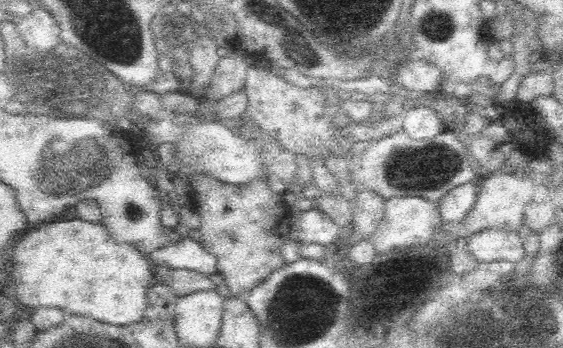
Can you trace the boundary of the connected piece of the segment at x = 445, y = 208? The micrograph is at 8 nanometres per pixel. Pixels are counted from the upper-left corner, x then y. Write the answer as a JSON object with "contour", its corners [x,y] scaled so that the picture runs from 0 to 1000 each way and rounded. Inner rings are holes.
{"contour":[[[829,526],[829,532],[808,537],[805,549],[798,549],[798,555],[780,578],[783,635],[787,635],[787,641],[822,635],[822,629],[833,618],[833,606],[840,601],[840,589],[844,589],[844,578],[847,578],[847,555],[851,555],[847,526]]]}

